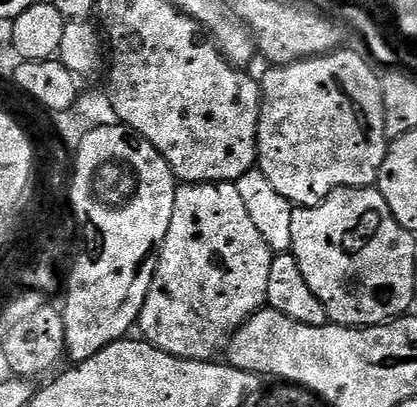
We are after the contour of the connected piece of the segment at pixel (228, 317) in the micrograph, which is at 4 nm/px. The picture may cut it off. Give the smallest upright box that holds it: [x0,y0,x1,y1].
[138,181,274,361]

